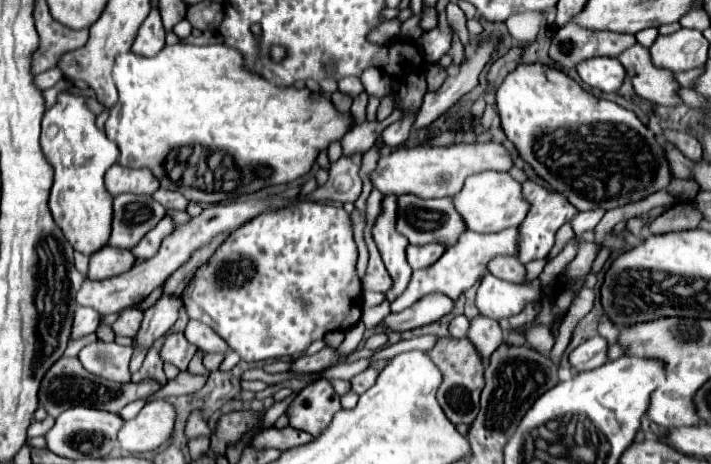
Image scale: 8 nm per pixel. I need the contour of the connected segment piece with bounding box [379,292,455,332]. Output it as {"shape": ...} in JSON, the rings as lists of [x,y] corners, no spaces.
{"shape":[[[435,292],[435,294],[423,296],[411,308],[399,314],[389,314],[379,326],[405,332],[405,330],[413,330],[413,328],[421,328],[431,322],[437,322],[439,318],[447,316],[453,308],[455,308],[455,302],[449,296]]]}

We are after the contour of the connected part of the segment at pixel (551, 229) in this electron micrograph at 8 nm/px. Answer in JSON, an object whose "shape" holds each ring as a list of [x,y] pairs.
{"shape":[[[533,180],[523,182],[523,194],[529,200],[531,210],[529,210],[527,218],[525,218],[525,222],[519,226],[519,260],[523,264],[527,264],[531,260],[539,260],[539,258],[545,258],[549,254],[549,250],[553,248],[557,230],[565,222],[569,222],[577,214],[577,210],[573,208],[573,204],[563,194],[547,190],[545,186],[541,186],[541,184],[533,182]]]}

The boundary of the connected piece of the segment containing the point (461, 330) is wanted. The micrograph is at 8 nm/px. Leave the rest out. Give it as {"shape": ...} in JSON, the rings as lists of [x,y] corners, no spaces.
{"shape":[[[455,316],[449,324],[449,334],[453,338],[465,338],[467,330],[469,330],[469,320],[465,316]]]}

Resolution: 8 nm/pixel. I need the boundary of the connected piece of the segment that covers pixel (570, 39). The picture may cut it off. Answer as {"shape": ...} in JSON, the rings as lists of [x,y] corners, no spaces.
{"shape":[[[567,24],[551,38],[549,56],[563,68],[575,68],[581,60],[591,56],[619,56],[637,40],[633,34],[619,34],[609,30],[587,30],[577,24]]]}

